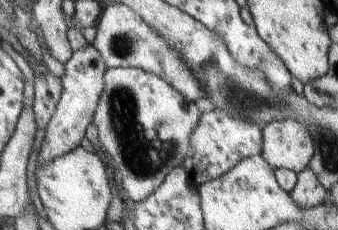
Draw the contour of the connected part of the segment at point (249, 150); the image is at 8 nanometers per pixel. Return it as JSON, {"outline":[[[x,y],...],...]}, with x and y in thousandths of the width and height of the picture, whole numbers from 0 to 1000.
{"outline":[[[630,474],[618,491],[601,491],[592,539],[565,591],[556,678],[541,717],[568,804],[586,822],[604,796],[683,743],[728,683],[775,674],[778,587],[778,552],[757,530],[689,513],[654,478]]]}

